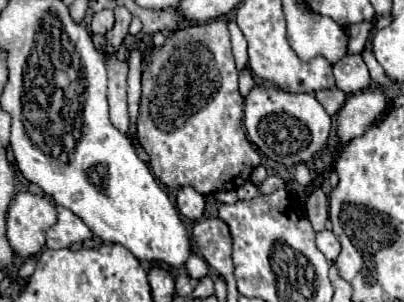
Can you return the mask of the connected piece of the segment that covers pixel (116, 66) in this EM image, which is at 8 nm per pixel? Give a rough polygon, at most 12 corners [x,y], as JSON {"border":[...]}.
{"border":[[105,54],[111,124],[127,134],[127,62]]}

